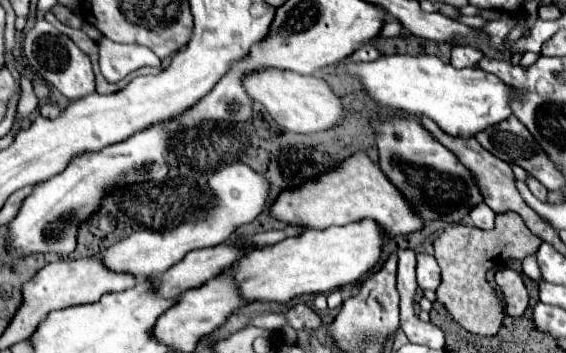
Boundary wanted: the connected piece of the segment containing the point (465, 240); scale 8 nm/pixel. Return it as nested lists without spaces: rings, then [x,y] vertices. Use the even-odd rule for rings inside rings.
[[[508,211],[496,215],[494,229],[478,229],[462,223],[448,225],[434,239],[434,255],[442,269],[442,283],[436,289],[436,301],[442,303],[452,319],[474,335],[496,335],[502,325],[502,313],[505,307],[490,284],[482,284],[484,275],[492,267],[502,267],[510,259],[522,261],[528,255],[534,255],[542,239],[532,235],[518,213]]]

